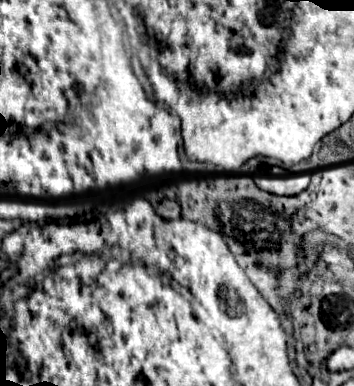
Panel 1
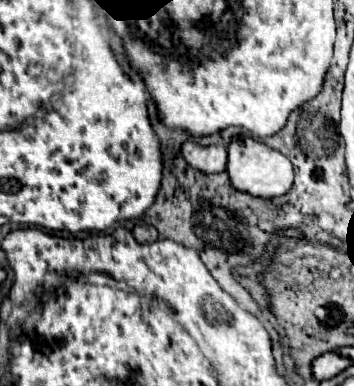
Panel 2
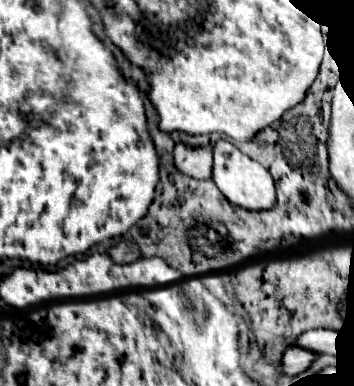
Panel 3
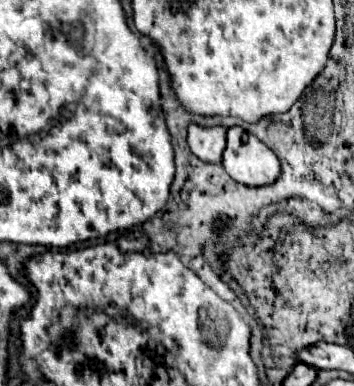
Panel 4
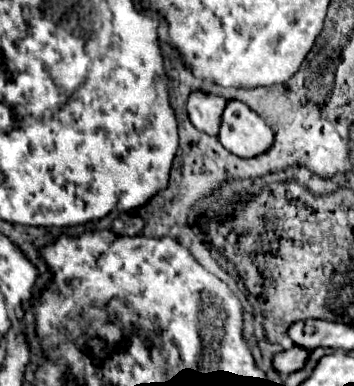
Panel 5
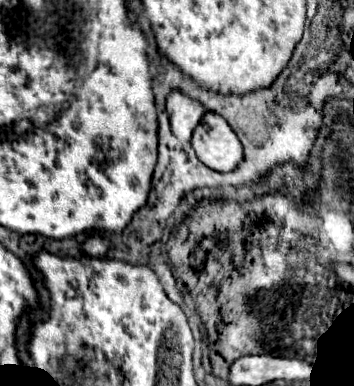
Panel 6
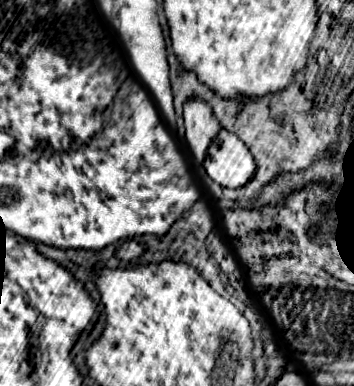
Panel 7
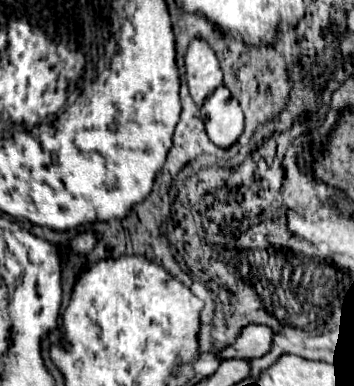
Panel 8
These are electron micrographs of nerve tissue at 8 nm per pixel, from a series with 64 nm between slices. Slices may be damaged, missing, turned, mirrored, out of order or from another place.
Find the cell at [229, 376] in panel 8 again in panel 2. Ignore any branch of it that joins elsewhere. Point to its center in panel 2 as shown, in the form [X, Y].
[328, 366]

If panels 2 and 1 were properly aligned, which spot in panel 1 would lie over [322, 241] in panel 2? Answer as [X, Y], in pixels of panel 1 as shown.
[333, 234]

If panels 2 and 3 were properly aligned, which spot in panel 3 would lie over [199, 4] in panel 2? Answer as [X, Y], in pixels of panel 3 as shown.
[183, 10]

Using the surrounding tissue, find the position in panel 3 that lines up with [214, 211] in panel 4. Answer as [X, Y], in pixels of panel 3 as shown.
[201, 222]

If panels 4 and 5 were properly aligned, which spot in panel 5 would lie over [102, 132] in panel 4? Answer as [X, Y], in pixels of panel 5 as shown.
[101, 111]

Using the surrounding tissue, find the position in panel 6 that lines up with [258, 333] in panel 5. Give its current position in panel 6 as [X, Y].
[210, 367]

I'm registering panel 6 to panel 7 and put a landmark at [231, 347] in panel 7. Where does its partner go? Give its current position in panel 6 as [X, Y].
[168, 354]

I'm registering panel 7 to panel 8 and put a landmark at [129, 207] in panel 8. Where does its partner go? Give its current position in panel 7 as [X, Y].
[166, 229]

